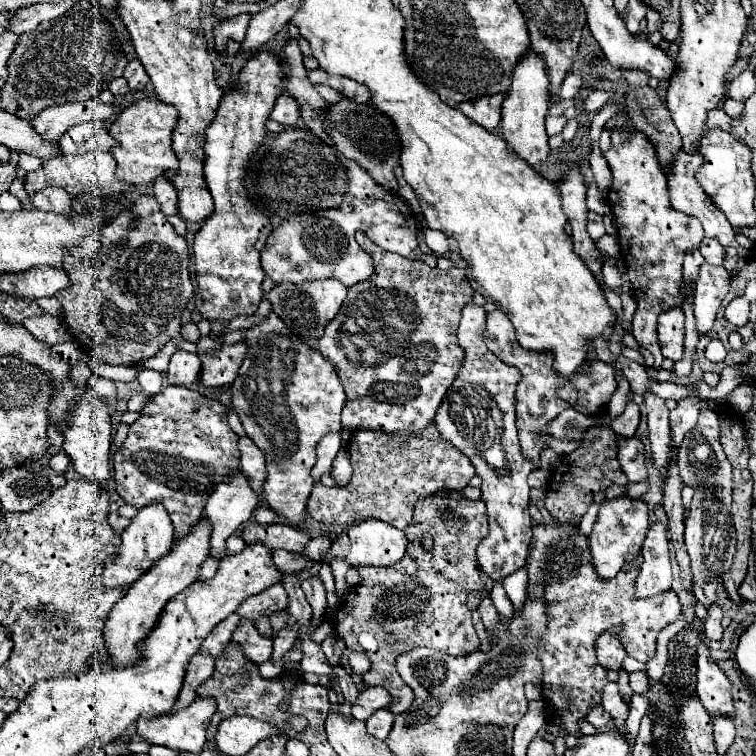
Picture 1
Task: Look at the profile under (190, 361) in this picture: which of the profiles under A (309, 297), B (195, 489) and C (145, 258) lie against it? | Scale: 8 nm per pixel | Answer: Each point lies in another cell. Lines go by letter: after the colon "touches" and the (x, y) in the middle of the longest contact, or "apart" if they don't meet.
A: apart
B: touches (179, 385)
C: touches (186, 350)

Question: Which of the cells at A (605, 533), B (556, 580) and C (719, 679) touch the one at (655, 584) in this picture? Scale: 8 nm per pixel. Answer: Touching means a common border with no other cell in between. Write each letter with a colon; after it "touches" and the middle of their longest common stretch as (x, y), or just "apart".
A: touches (644, 538)
B: touches (635, 584)
C: apart

